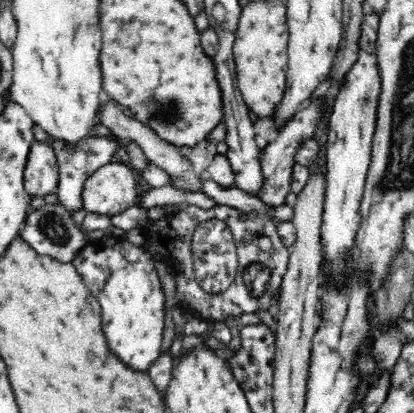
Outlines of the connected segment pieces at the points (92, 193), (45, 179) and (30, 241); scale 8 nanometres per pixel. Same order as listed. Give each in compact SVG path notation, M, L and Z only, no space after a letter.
M115 161L101 166L84 184L82 201L88 213L110 217L137 206L140 193L136 171L129 164Z
M42 139L32 141L23 173L23 185L32 197L54 192L59 177L58 157L54 147Z
M46 203L40 208L30 208L25 223L20 229L19 237L38 255L63 263L72 263L87 242L74 223L72 215L60 203Z

